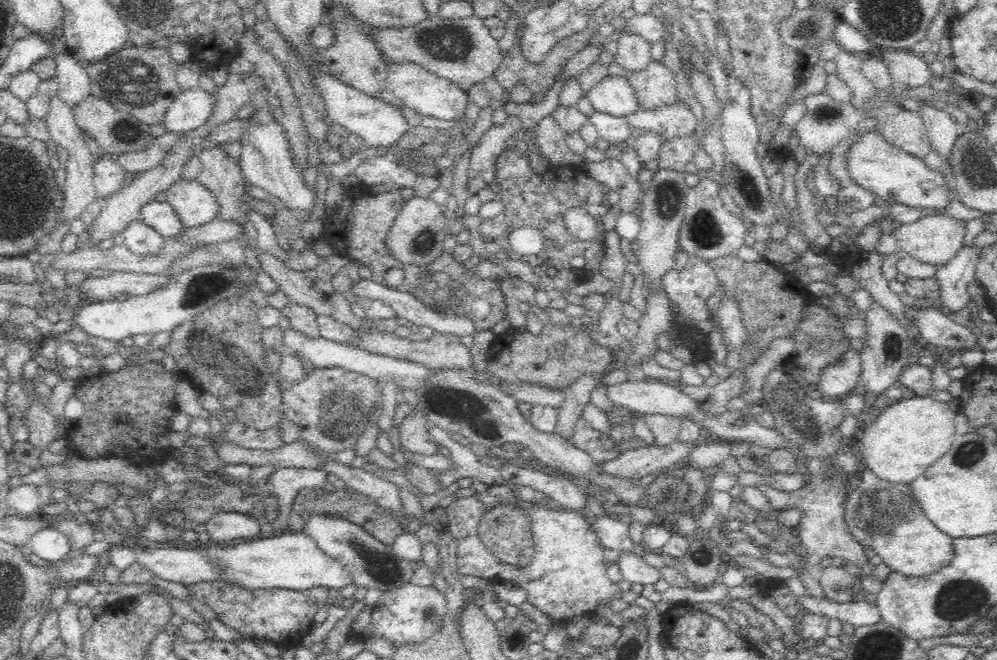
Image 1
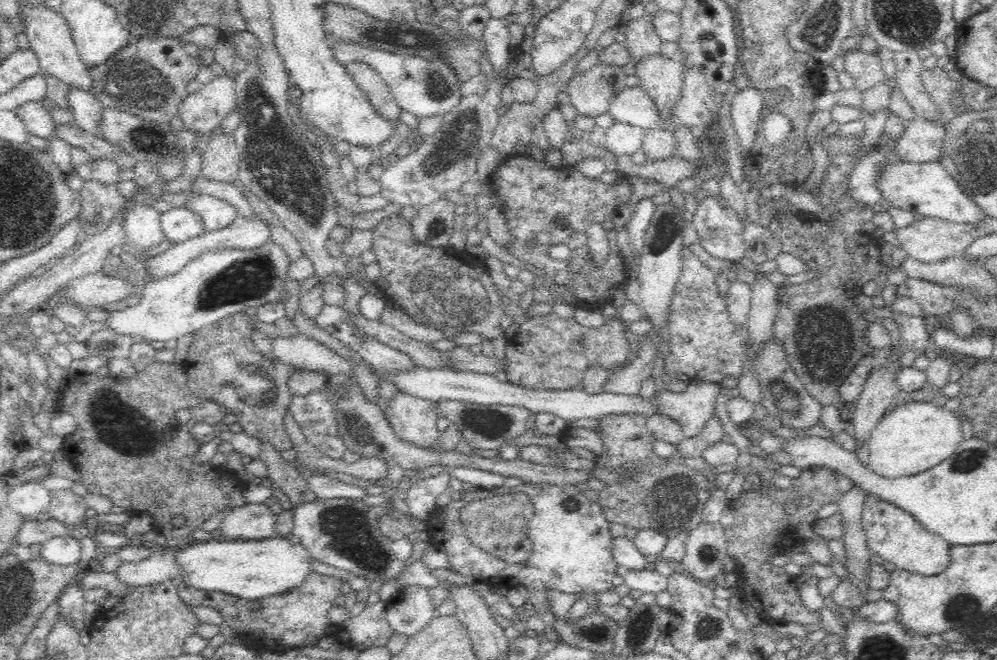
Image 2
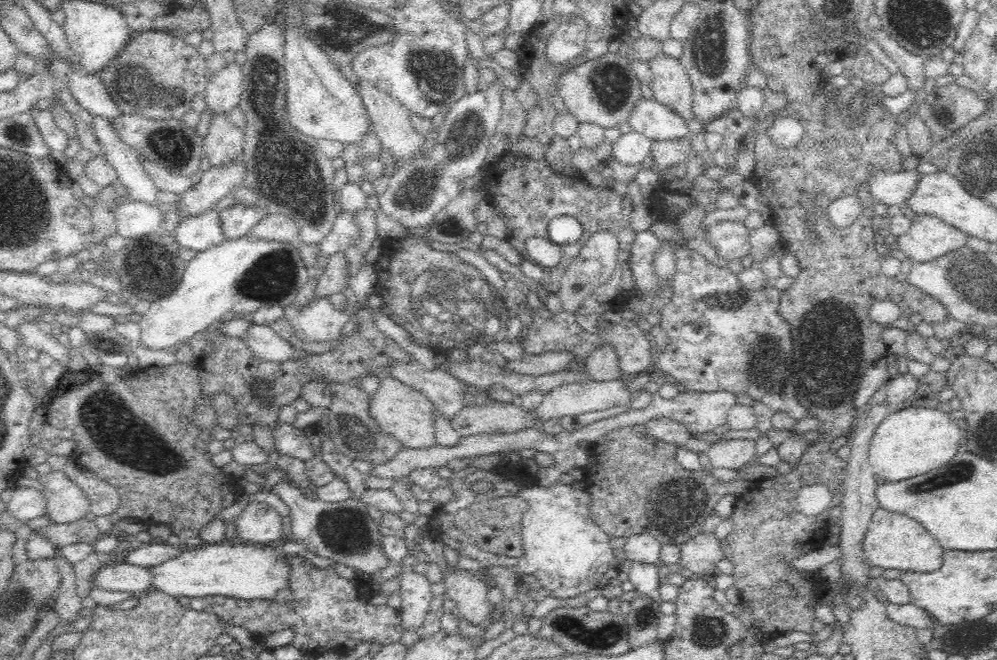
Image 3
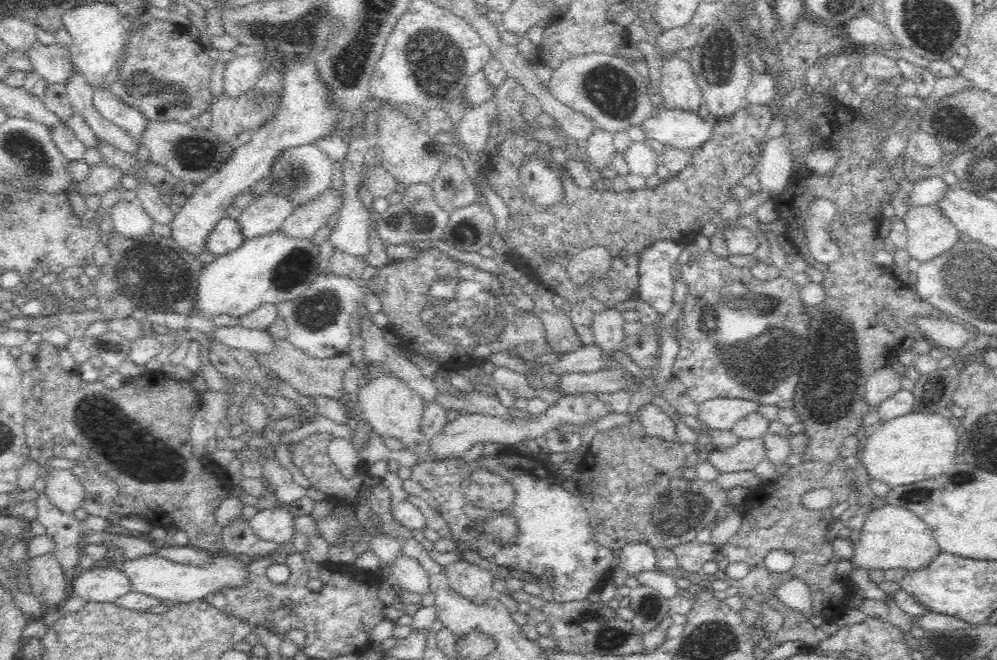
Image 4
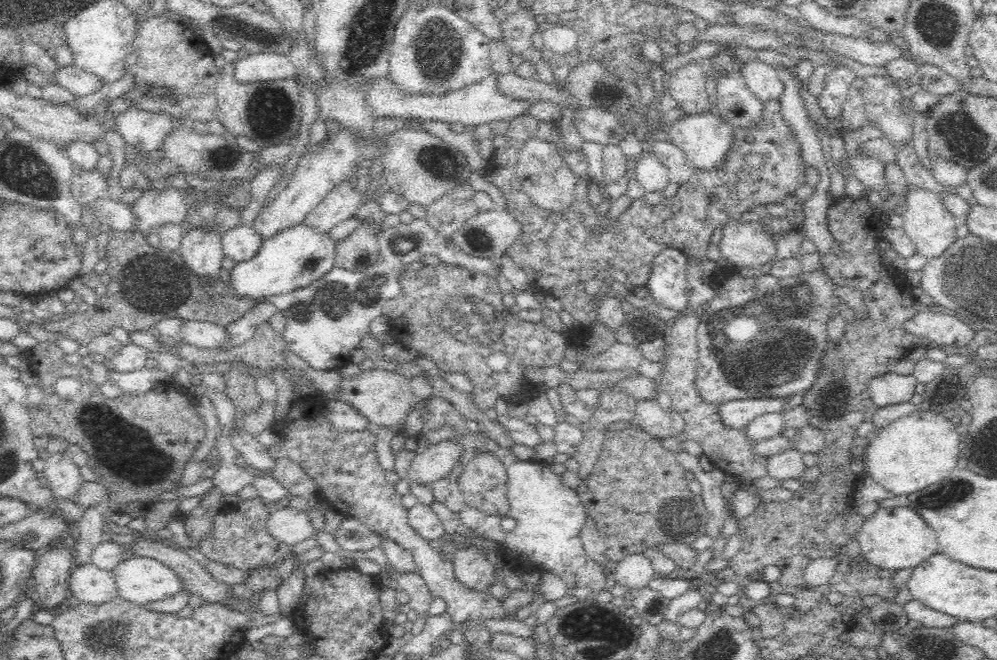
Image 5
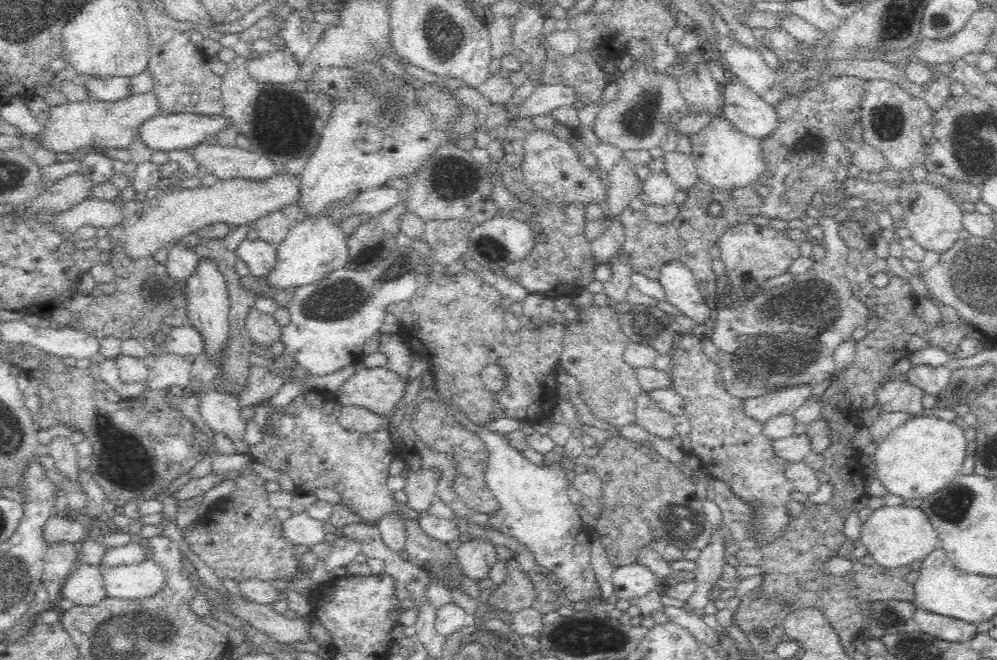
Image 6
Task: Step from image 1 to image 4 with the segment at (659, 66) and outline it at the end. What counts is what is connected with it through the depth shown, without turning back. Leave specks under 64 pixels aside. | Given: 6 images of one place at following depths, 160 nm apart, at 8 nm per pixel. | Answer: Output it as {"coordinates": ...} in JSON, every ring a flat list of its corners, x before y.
{"coordinates":[[671,59,663,66,660,86,660,105,670,110,698,112,702,91,689,61]]}

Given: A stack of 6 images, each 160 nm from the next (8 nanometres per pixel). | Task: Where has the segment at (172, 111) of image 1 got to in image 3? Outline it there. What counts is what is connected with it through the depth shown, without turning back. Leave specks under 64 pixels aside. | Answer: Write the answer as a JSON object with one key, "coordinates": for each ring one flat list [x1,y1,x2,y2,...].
{"coordinates":[[233,62,225,63,220,71,213,74,212,80,207,83,205,103,214,112,229,112,239,106,243,91,243,68,242,65]]}

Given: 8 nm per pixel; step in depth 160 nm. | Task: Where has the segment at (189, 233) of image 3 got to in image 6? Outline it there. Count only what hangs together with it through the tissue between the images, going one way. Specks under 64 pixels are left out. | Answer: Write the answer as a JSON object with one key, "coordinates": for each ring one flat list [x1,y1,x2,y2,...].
{"coordinates":[[245,239,238,246,236,255,250,267,252,276,257,279,268,278,278,264,277,247,260,239]]}

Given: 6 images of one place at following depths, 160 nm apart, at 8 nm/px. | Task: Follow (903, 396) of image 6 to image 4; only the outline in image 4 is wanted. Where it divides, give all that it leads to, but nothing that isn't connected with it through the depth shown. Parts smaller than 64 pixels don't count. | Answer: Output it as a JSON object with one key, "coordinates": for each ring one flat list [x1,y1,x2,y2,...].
{"coordinates":[[891,366,875,370,865,384,865,399,875,408,888,397,903,389,904,375,897,373]]}

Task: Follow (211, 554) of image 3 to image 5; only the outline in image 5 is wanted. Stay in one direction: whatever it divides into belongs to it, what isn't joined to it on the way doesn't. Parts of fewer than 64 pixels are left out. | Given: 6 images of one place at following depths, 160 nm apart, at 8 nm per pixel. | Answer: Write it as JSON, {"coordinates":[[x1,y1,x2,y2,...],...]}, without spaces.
{"coordinates":[[150,557,123,560,112,570,119,598,140,606,164,600,182,591,182,581,169,566]]}

